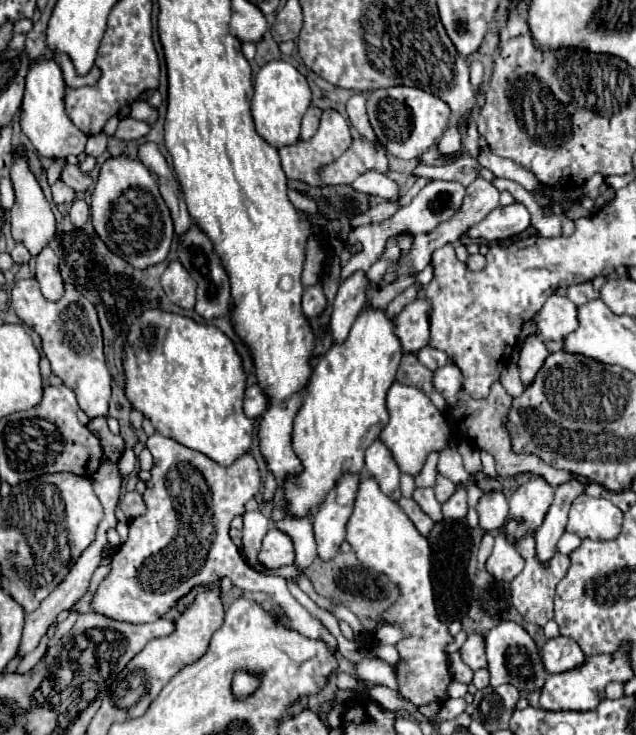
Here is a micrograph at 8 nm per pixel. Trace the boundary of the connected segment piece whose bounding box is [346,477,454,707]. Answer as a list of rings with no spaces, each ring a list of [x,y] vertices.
[[[364,477],[360,481],[356,505],[346,527],[346,541],[352,545],[352,551],[364,567],[386,575],[400,589],[398,599],[380,615],[380,623],[396,625],[406,635],[396,643],[396,651],[400,655],[398,663],[394,665],[398,693],[416,707],[432,701],[444,703],[448,697],[448,685],[452,681],[446,645],[450,645],[454,637],[450,635],[448,625],[438,619],[430,581],[430,547],[426,537],[418,533],[400,505],[380,491],[372,477]]]

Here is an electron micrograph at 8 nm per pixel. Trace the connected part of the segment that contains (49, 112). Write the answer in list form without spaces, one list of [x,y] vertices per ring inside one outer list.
[[[36,59],[30,61],[28,73],[26,73],[26,91],[22,99],[22,113],[20,113],[20,125],[22,131],[28,135],[32,145],[42,157],[54,159],[54,157],[68,157],[68,155],[80,155],[84,153],[86,135],[68,119],[64,111],[64,77],[62,69],[54,59]]]

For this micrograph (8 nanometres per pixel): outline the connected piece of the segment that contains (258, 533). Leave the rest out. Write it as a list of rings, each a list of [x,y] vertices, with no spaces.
[[[260,511],[244,513],[242,553],[244,553],[244,559],[248,561],[248,565],[254,567],[256,571],[264,569],[260,565],[260,561],[258,561],[258,551],[260,551],[260,543],[262,543],[262,539],[264,539],[268,529],[270,529],[270,519],[266,519]]]

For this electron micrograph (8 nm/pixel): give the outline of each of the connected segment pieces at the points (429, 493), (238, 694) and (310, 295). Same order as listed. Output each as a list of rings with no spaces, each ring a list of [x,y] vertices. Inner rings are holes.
[[[414,489],[414,501],[430,519],[434,519],[434,523],[442,521],[442,505],[436,501],[432,489]]]
[[[236,671],[234,681],[232,681],[232,695],[242,701],[248,699],[256,689],[260,687],[260,677],[248,671]]]
[[[318,281],[316,285],[312,285],[304,291],[302,309],[304,309],[306,317],[310,317],[310,319],[318,317],[326,309],[326,295],[324,295],[324,289],[322,289],[322,281]]]

